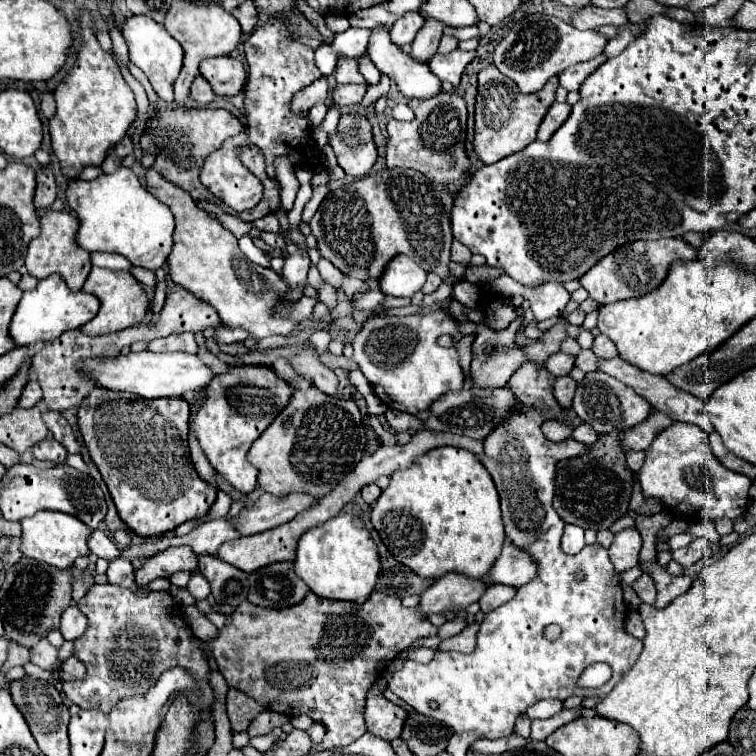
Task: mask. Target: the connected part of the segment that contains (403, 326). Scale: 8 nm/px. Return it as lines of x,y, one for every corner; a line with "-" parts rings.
433,311
429,315
383,317
367,319
353,339
353,359
367,377
375,395
389,407
417,415
425,411
443,393
463,387
463,371
455,347
445,349
437,345
437,337
449,333
455,343
461,341
457,321
447,311

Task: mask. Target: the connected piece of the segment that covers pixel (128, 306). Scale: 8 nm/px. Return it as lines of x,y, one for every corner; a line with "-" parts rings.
93,267
83,285
83,291
95,295
101,301
99,313
81,327
81,331
87,335
103,335
103,333
113,333
113,331
121,331
131,325
137,325
143,321
149,307
149,301
141,283
129,271
109,271
109,269

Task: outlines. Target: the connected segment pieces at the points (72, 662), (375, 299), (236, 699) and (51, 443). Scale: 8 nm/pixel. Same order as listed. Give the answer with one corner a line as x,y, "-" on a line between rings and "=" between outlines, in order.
75,655
69,657
69,659
63,663
63,667
61,667
63,679
69,679
69,681
73,681
73,679
83,679
85,673
87,673
87,669
83,667
83,663
81,663
79,659
75,659
=
369,289
369,291
365,291
359,299
353,297
353,303
355,303
359,309
363,309
365,313
375,313
379,307
383,307
383,303
385,303
385,295
383,295
381,291
=
229,689
227,693
227,715
233,727
233,733
237,731
245,731
251,723
251,719
263,711
263,707
259,707
251,697
247,697
245,693
241,693
239,689
=
47,437
47,439
43,439
43,441
39,441
39,443
33,445
33,455
37,459
41,459
41,461
51,461
51,463
59,465
59,463
65,461
67,449
61,443
57,443
55,439

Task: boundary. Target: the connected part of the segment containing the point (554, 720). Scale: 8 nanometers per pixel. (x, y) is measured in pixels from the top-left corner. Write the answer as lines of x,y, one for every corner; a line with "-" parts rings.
563,709
561,713
543,719
543,721
533,721
531,723
531,741
545,741
553,731
557,731
559,727
567,725
569,721
579,717
579,709

